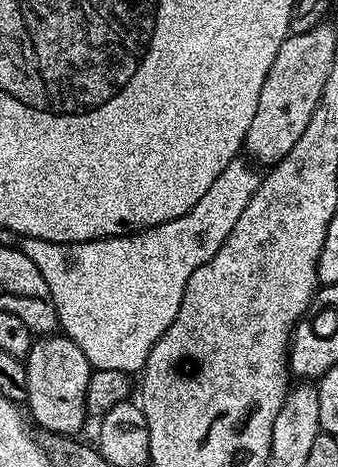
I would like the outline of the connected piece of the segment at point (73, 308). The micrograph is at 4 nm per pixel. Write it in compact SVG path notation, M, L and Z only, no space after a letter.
M243 156L235 158L225 164L225 172L213 180L209 192L193 204L189 213L160 226L148 226L113 238L99 238L95 242L22 239L23 254L37 264L37 272L41 272L45 284L49 284L49 296L53 296L59 317L58 329L72 338L81 352L85 352L94 369L116 370L129 375L142 371L149 360L149 352L153 352L153 344L161 340L165 328L173 324L177 308L181 308L181 296L185 292L185 284L189 284L189 276L193 276L193 272L197 272L197 268L201 268L201 264L208 262L217 248L225 244L229 232L233 232L233 224L237 224L241 212L245 212L245 204L249 204L253 192L257 192L261 174L255 169L254 161Z

